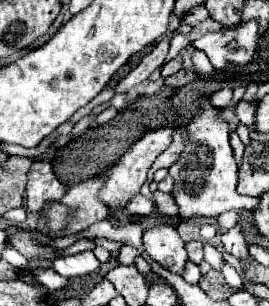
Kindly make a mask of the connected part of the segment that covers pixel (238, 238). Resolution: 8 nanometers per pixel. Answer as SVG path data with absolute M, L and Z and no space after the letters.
M235 225L233 229L229 229L227 233L223 233L223 247L227 253L235 255L239 261L241 259L249 259L249 251L245 247L245 239L243 239L243 233L241 233L241 227Z

